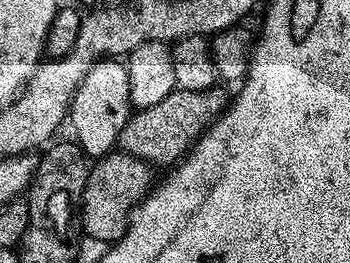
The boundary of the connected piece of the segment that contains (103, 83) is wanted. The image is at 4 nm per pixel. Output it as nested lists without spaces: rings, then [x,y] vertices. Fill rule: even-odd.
[[[106,57],[83,77],[67,116],[73,126],[75,141],[90,160],[96,161],[117,147],[117,138],[131,114],[129,102],[129,69],[124,62]]]

